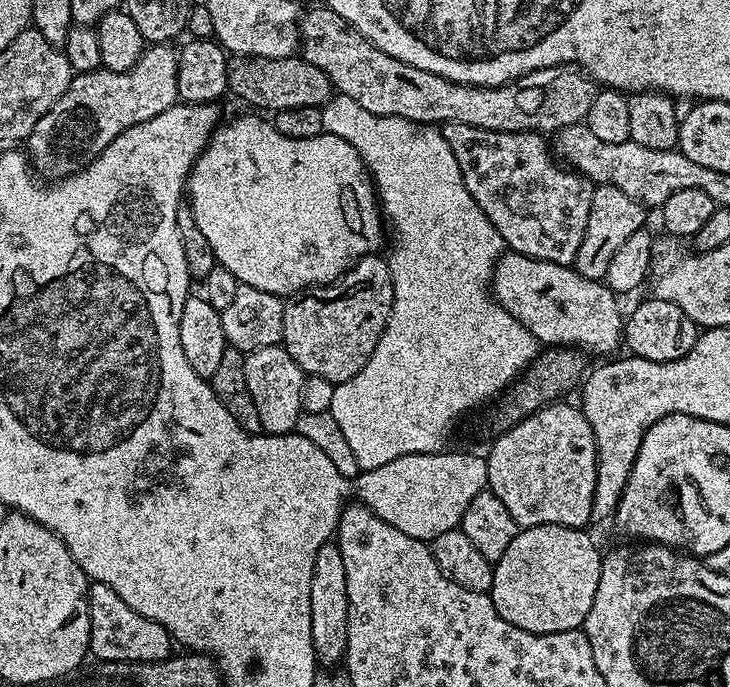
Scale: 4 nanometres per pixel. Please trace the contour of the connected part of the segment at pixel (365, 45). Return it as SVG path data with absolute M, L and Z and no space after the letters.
M327 6L312 8L309 12L307 9L301 15L300 43L304 60L310 62L310 66L318 66L318 70L322 70L322 74L330 78L333 89L339 95L354 98L354 102L358 102L358 106L365 110L370 110L370 114L397 116L419 124L443 126L458 123L495 132L555 134L566 126L585 123L598 91L596 81L576 64L555 64L549 68L536 68L533 72L527 72L525 76L519 76L510 84L493 88L450 82L438 74L430 74L426 70L418 70L418 66L410 66L406 62L398 62L398 58L390 58L390 54L378 50L378 46L370 43L361 32L354 30L354 26L350 26L350 22L334 14L334 10Z

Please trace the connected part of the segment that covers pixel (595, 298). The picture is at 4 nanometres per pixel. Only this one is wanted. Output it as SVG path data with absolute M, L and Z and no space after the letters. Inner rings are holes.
M505 251L492 272L490 285L492 295L496 301L506 309L511 316L518 318L530 334L539 340L544 346L567 346L578 348L585 353L597 352L600 358L608 358L613 355L616 347L621 347L624 334L625 317L620 316L620 304L618 296L606 283L599 280L586 278L575 267L566 264L555 264L545 260L535 260L524 256L521 252Z

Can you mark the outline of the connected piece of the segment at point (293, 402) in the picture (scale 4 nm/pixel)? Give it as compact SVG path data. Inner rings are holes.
M280 344L247 353L244 361L246 386L250 386L250 398L254 398L258 418L262 418L263 431L269 436L284 436L287 432L293 431L302 413L300 404L306 373Z

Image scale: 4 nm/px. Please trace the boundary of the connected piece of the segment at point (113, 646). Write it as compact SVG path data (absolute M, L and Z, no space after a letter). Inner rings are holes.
M93 583L88 590L88 613L90 614L91 655L111 662L135 662L153 664L167 660L174 652L174 641L168 631L150 618L142 618L138 610L130 610L114 590L105 584Z

